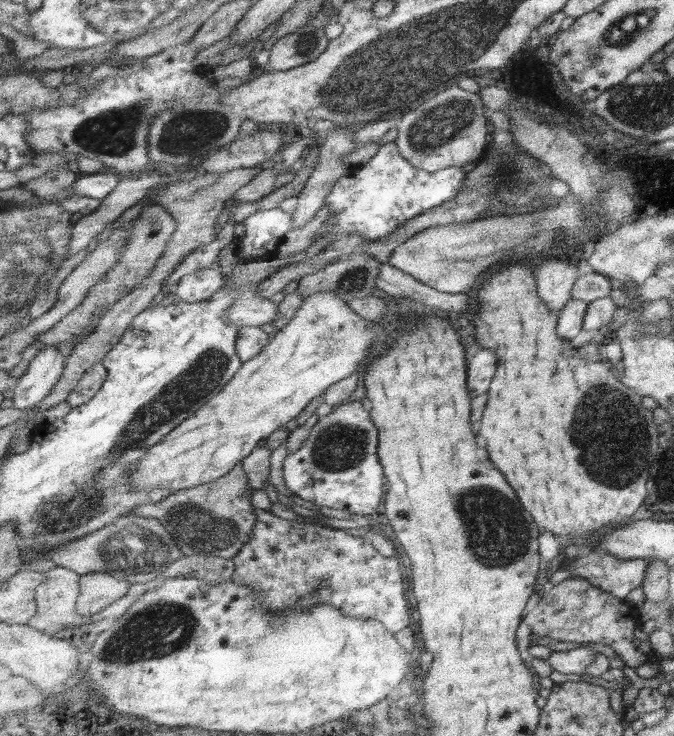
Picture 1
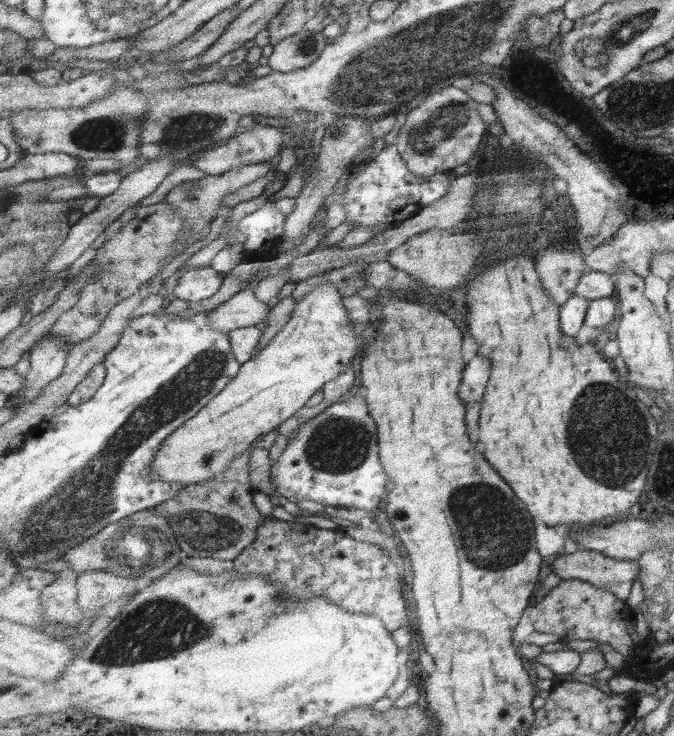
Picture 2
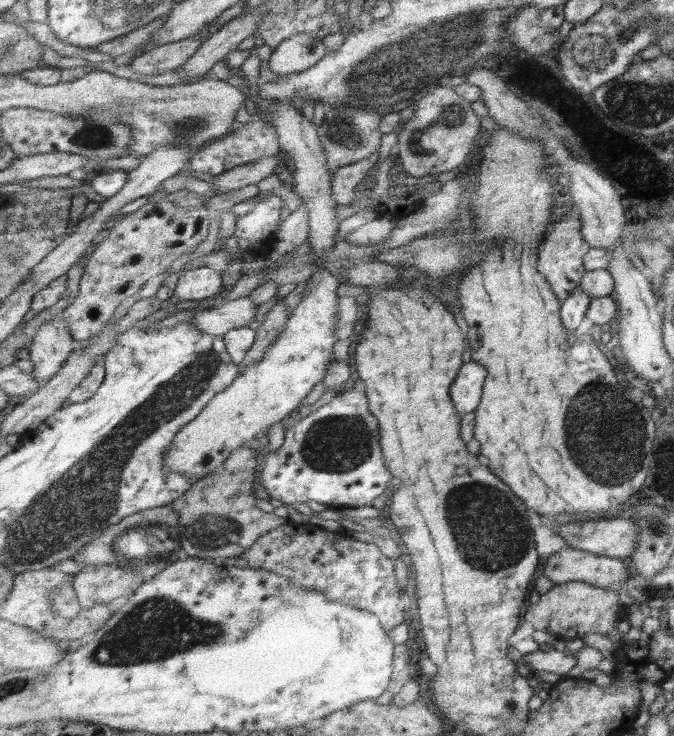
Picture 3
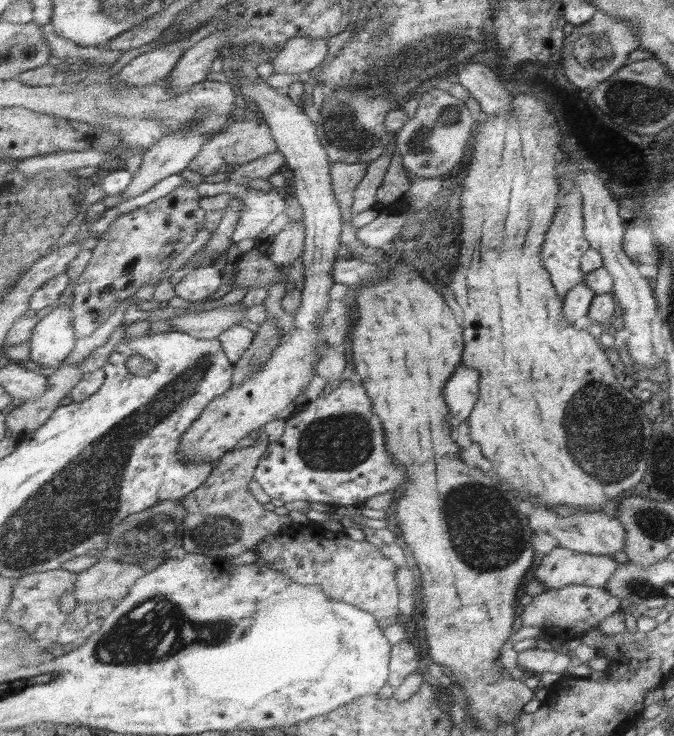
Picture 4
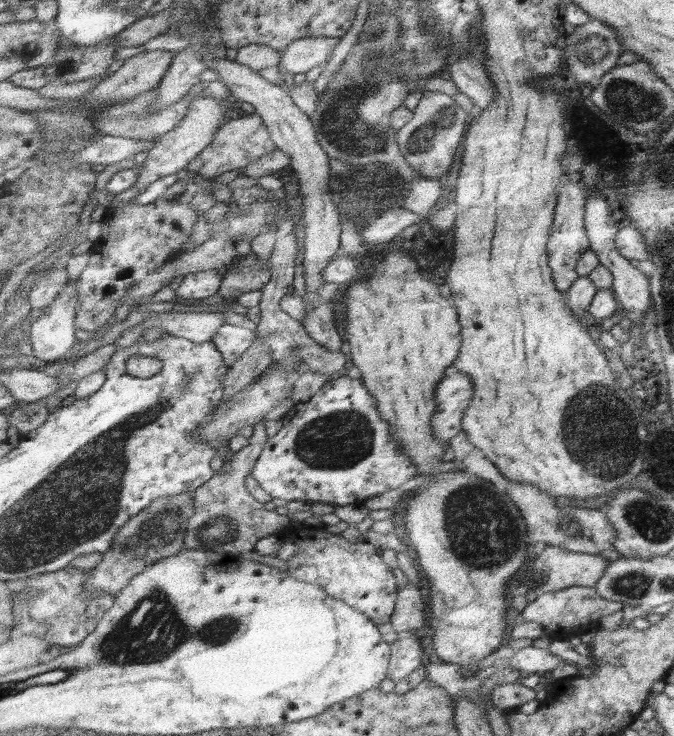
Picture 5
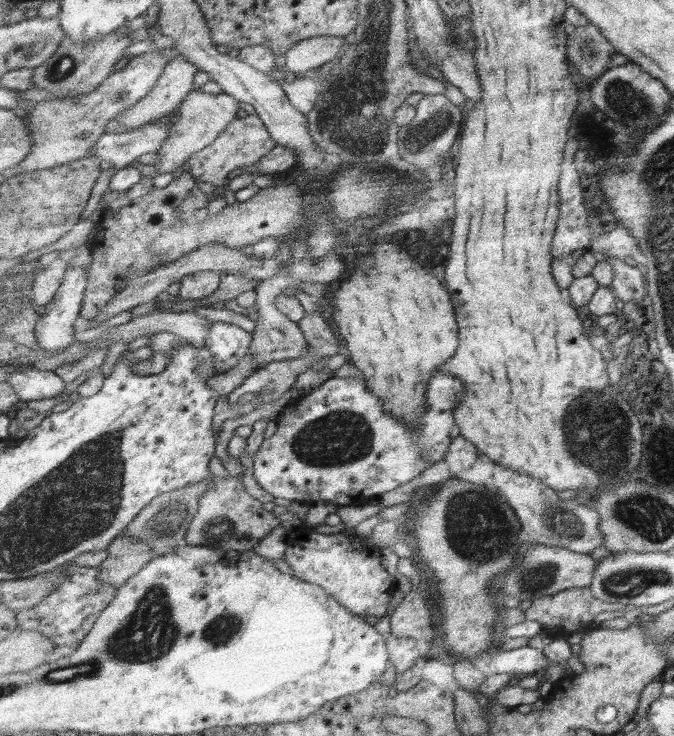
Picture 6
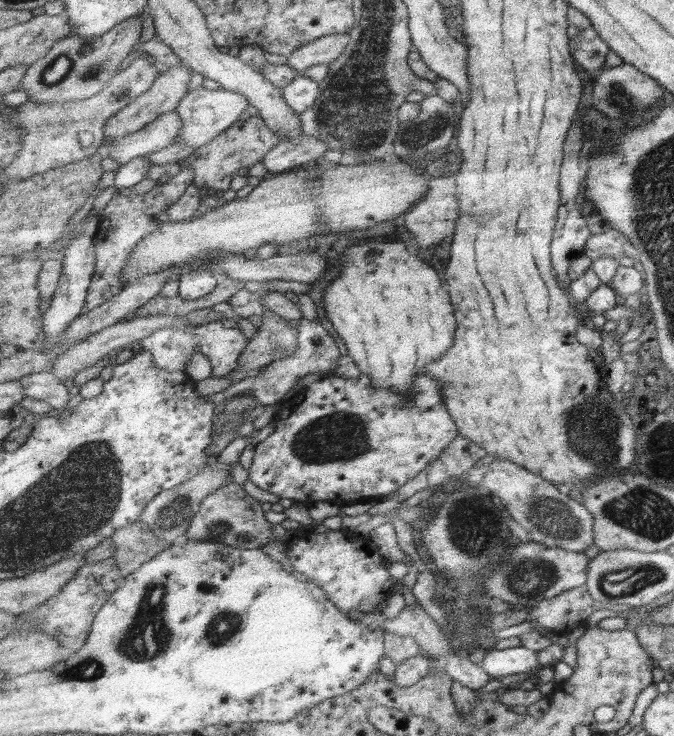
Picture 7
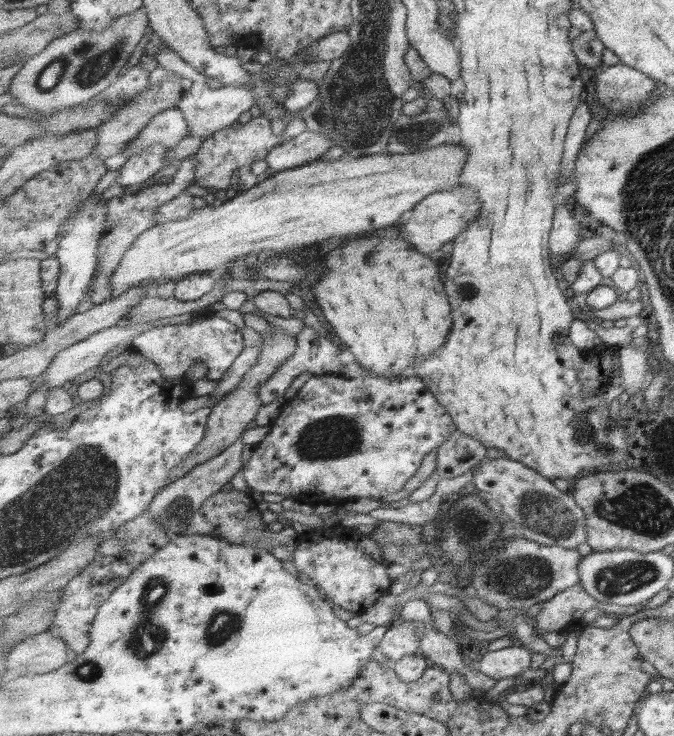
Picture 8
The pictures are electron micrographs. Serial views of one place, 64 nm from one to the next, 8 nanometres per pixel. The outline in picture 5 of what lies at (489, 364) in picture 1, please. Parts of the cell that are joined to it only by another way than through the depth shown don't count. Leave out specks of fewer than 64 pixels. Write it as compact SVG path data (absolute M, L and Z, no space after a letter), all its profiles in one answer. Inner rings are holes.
M449 370L445 382L441 382L439 398L441 398L441 412L433 416L433 433L435 437L443 439L444 442L451 443L461 430L461 420L463 412L473 404L475 396L475 386L471 374L459 372L459 370Z

